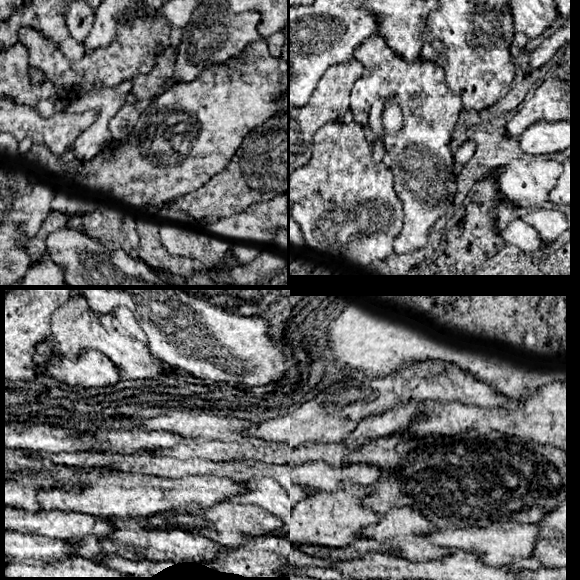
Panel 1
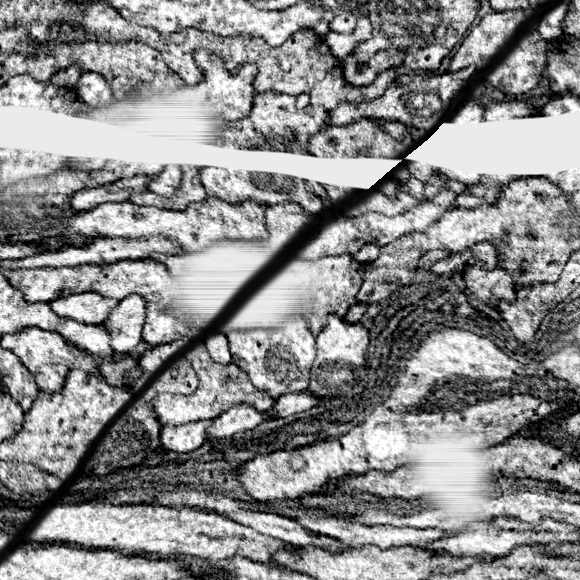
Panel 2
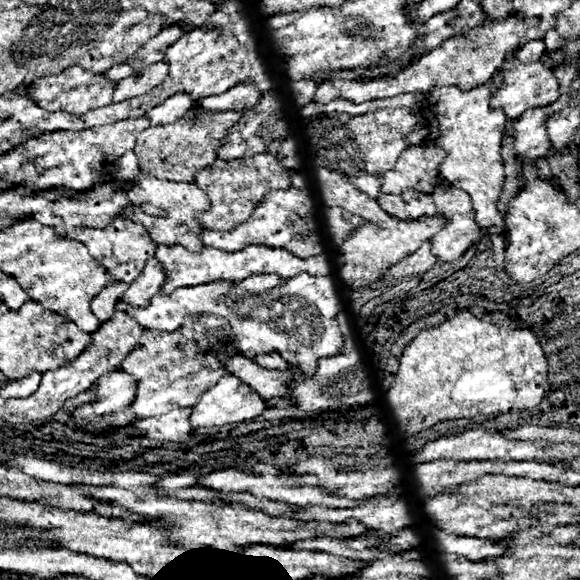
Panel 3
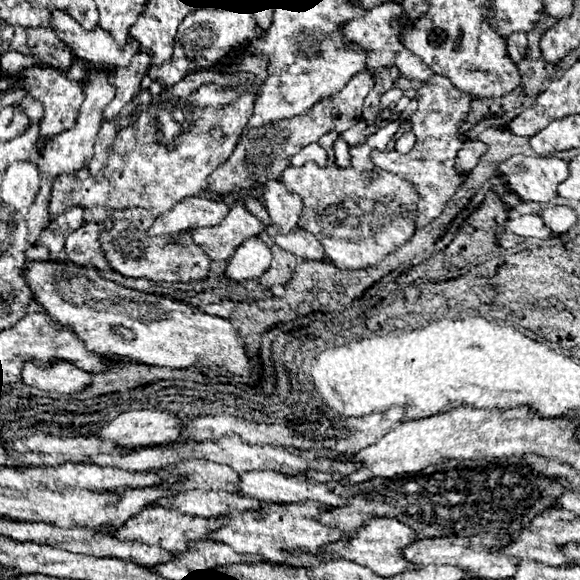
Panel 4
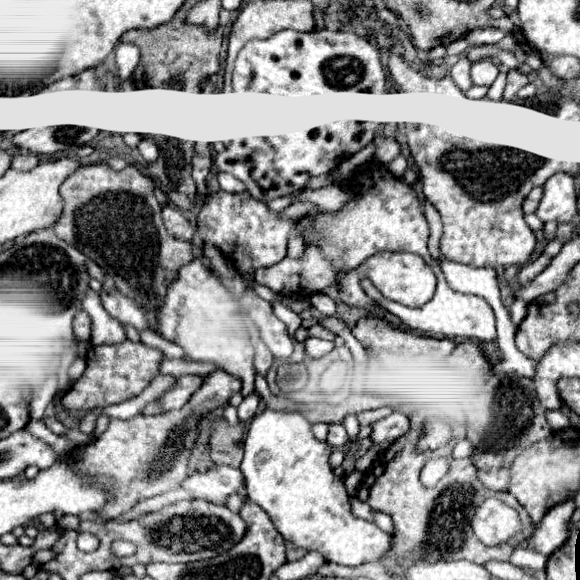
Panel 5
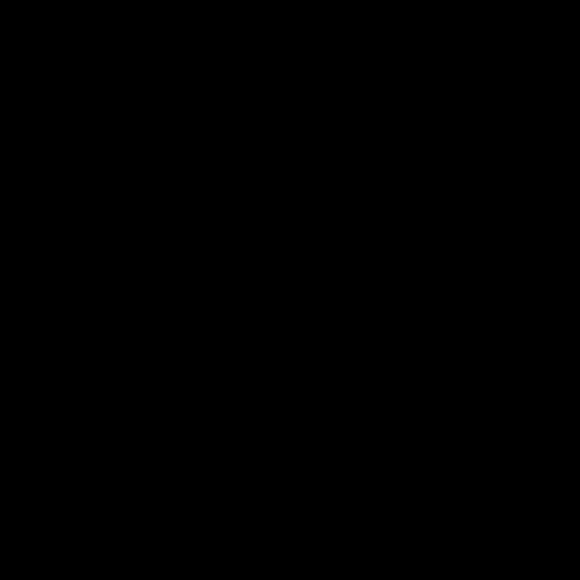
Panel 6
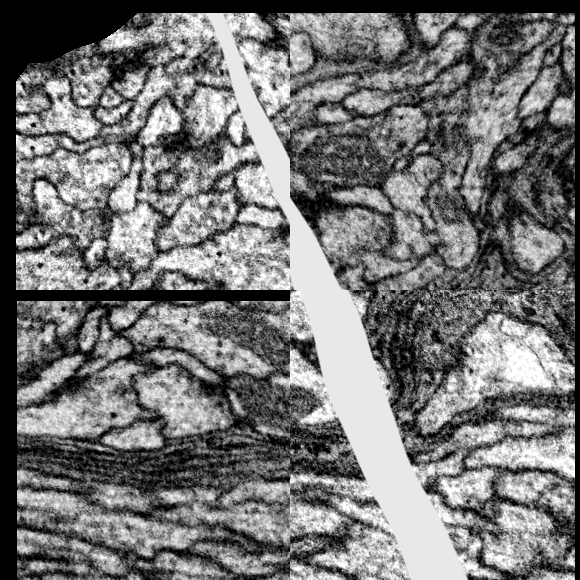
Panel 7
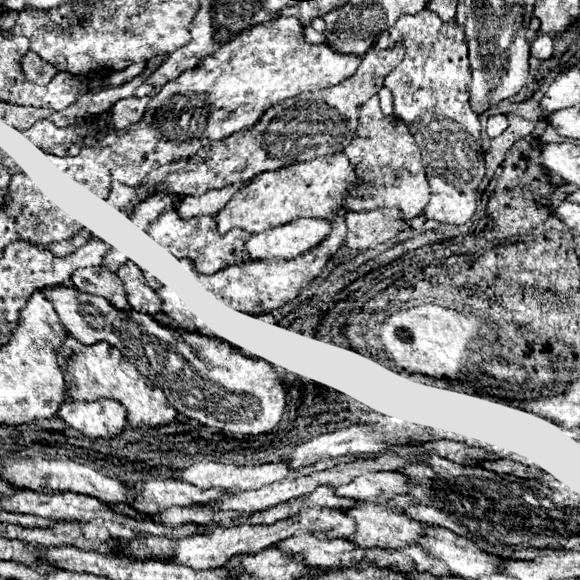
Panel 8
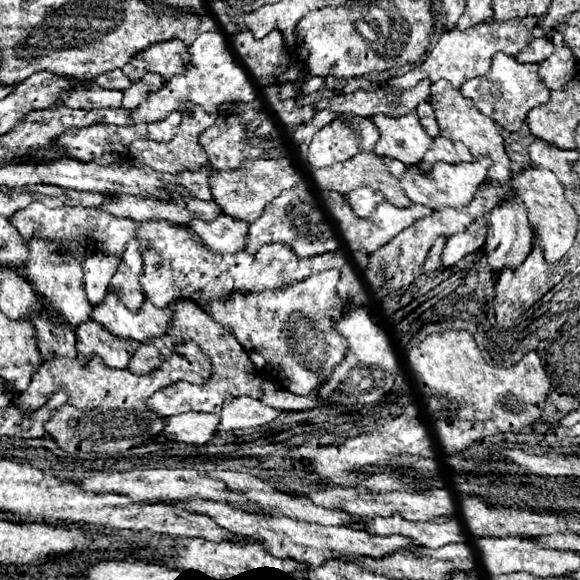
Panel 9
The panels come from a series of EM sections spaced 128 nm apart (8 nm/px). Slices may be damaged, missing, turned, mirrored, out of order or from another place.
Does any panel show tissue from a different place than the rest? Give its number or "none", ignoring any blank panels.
5

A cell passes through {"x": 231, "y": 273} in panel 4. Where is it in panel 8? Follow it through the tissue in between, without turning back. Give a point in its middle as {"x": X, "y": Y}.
{"x": 296, "y": 237}

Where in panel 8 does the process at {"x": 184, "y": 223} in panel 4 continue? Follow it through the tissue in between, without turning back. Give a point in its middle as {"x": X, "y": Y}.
{"x": 147, "y": 214}

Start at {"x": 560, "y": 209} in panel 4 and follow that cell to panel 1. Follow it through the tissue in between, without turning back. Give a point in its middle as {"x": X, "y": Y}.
{"x": 550, "y": 225}

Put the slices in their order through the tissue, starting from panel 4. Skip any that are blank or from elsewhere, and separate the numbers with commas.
4, 1, 8, 7, 3, 9, 2

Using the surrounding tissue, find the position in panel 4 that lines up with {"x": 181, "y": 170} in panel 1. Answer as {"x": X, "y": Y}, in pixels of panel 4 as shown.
{"x": 183, "y": 162}

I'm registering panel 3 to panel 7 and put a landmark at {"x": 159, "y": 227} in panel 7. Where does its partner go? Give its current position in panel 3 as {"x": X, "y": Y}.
{"x": 166, "y": 197}

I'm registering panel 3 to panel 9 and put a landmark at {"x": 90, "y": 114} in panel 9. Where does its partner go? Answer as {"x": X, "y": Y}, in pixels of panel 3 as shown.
{"x": 87, "y": 121}

